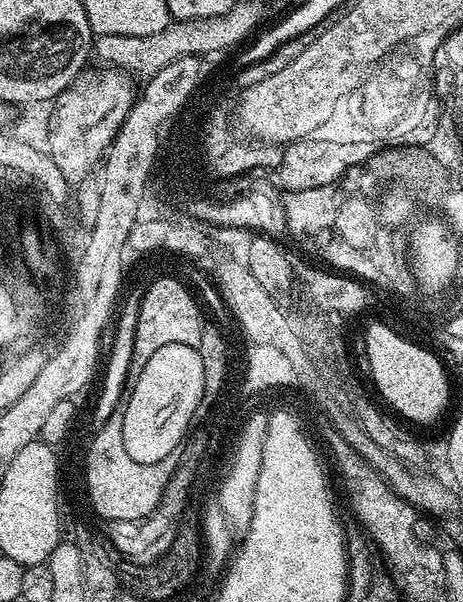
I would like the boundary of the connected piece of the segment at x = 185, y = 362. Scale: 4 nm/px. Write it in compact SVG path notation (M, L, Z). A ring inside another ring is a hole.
M167 344L159 348L159 352L144 365L139 380L135 381L135 390L128 401L127 412L123 414L123 448L127 448L127 456L139 464L155 464L168 456L188 432L193 413L206 397L205 369L201 359L201 351L196 346L187 344Z

